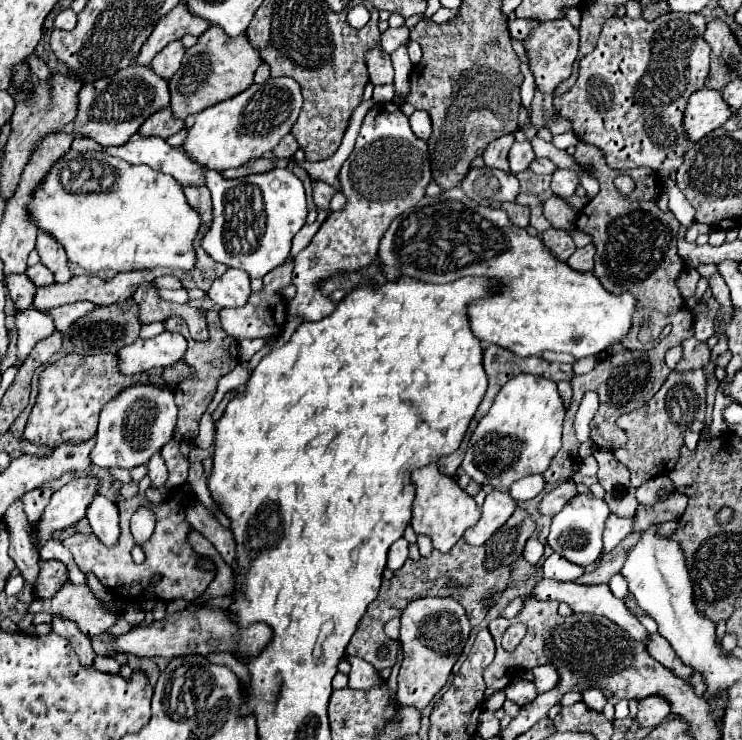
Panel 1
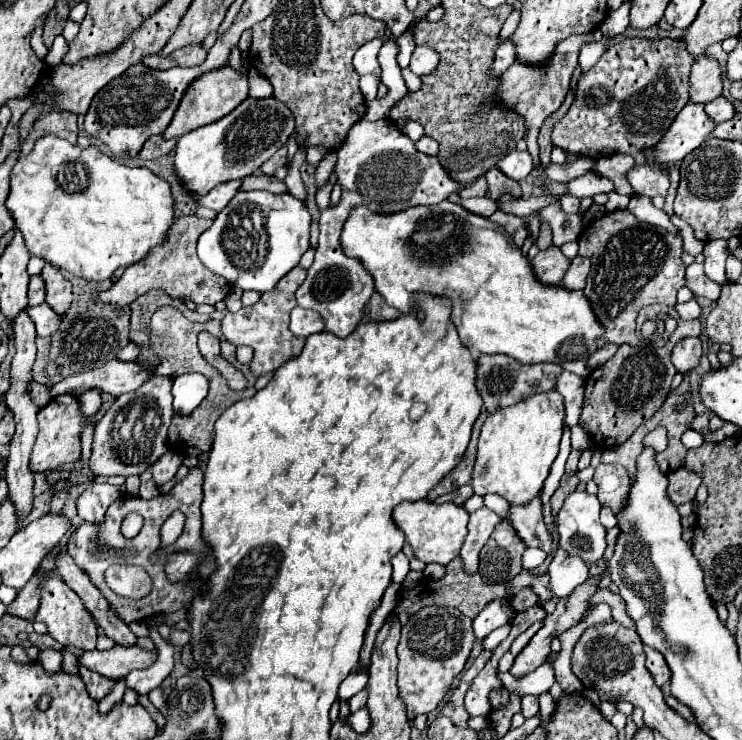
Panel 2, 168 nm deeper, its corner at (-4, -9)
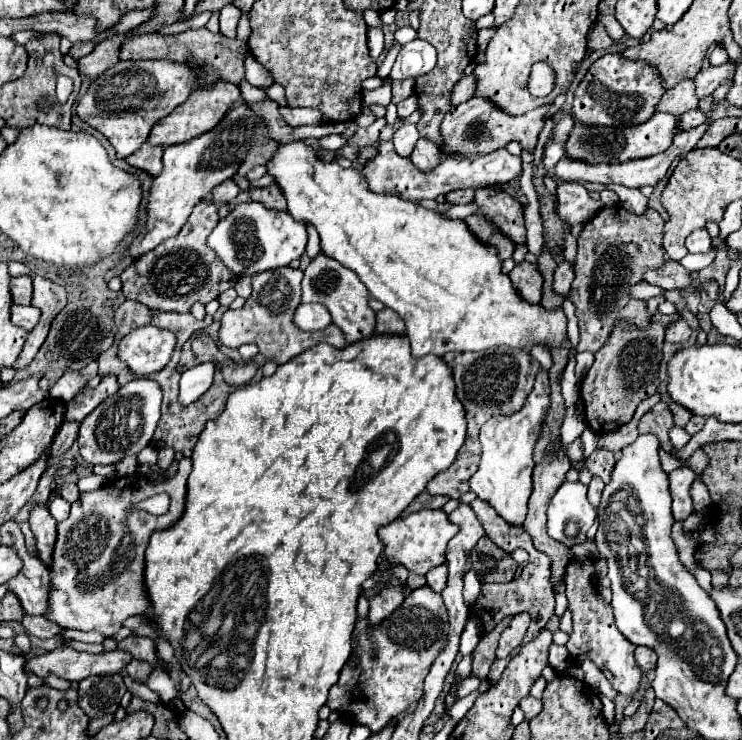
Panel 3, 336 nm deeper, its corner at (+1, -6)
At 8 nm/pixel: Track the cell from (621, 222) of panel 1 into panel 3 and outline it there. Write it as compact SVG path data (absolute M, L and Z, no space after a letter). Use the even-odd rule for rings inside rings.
M622 206L602 208L584 224L578 236L576 278L572 282L572 290L568 292L568 298L576 306L580 326L580 342L574 352L596 352L620 318L628 318L638 326L646 324L646 302L630 298L628 288L640 282L648 268L662 266L662 226L664 220L656 210L650 208L644 216L634 216Z

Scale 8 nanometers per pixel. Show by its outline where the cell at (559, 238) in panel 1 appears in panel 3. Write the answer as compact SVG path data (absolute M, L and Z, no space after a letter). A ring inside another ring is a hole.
M528 262L516 264L508 276L514 282L514 288L518 290L518 294L522 294L522 298L526 298L526 302L532 302L532 304L540 302L542 274L538 272L536 266L532 266Z

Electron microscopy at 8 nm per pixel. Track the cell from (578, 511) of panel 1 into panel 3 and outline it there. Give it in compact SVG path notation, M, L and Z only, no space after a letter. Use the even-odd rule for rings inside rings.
M564 480L550 498L546 514L550 538L568 548L582 544L586 540L588 528L596 520L596 510L586 498L586 486L582 482L568 480Z

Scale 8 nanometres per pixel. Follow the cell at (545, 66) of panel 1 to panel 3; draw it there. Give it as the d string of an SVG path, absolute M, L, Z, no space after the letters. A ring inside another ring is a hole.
M470 98L464 104L458 104L456 108L450 108L440 124L442 144L440 150L446 156L458 156L458 158L470 158L476 154L490 154L498 148L504 148L508 142L516 140L522 144L522 148L534 148L538 134L544 126L544 114L550 106L536 108L524 116L510 116L486 102L484 98Z

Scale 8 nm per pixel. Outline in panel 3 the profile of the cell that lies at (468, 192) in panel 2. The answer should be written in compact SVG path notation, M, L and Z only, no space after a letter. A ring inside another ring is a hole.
M456 190L456 192L450 192L446 196L446 202L450 202L450 204L470 204L472 196L474 196L474 190Z

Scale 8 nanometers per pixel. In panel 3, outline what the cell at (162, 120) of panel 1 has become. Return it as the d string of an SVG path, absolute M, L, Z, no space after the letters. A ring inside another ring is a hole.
M142 144L138 152L126 158L126 162L138 170L148 172L150 176L156 176L162 170L162 148L152 144Z

